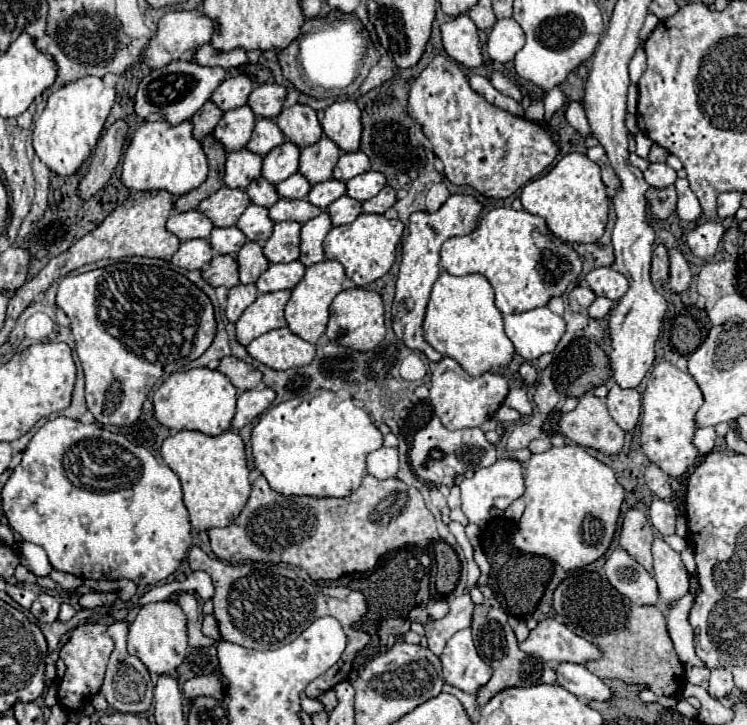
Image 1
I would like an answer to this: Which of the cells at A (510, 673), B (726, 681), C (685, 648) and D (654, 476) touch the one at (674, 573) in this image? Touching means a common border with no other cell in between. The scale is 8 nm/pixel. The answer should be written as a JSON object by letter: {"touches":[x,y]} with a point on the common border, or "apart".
{"A":"apart","B":"apart","C":{"touches":[677,598]},"D":"apart"}

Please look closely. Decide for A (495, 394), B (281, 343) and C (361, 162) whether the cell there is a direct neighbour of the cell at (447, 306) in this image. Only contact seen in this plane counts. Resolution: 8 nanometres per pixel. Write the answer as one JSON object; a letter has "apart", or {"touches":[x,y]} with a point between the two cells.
{"A":{"touches":[465,370]},"B":"apart","C":"apart"}

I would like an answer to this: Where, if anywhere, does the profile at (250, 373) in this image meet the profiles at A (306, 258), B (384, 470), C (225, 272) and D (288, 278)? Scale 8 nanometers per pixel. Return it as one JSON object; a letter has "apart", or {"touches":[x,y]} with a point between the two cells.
{"A":"apart","B":"apart","C":"apart","D":"apart"}

